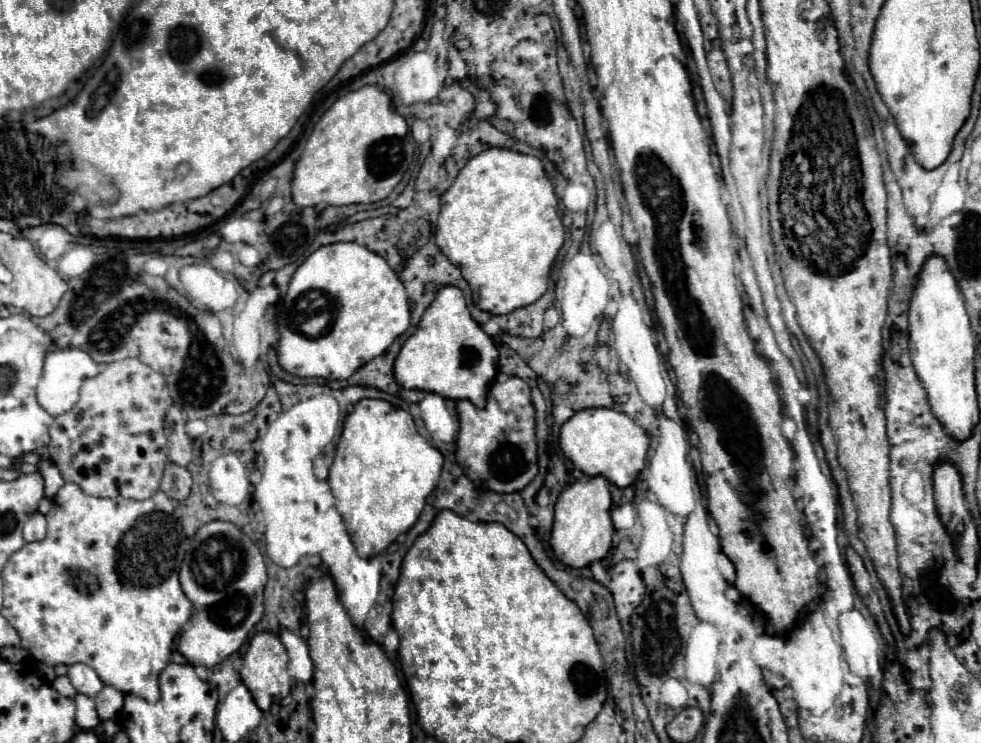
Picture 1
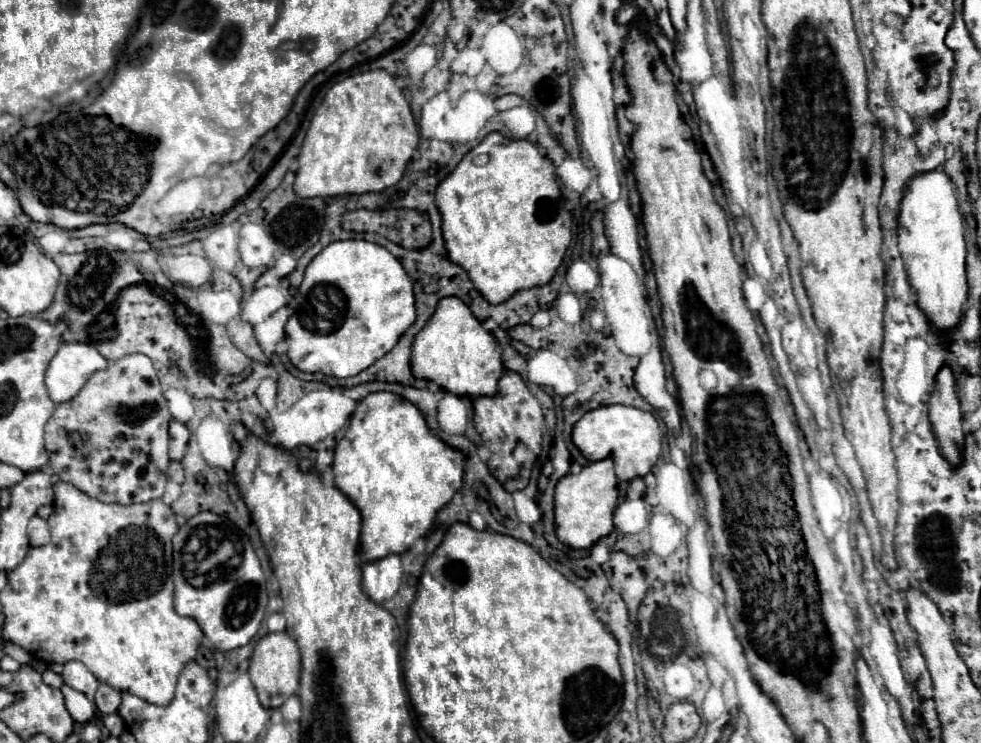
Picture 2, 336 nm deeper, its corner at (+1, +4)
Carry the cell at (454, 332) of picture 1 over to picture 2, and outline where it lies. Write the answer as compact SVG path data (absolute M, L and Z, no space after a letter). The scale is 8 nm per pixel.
M457 297L441 299L433 319L415 335L411 347L411 371L415 379L437 383L443 391L461 397L495 395L497 381L503 375L501 347L495 337L481 327L471 309Z

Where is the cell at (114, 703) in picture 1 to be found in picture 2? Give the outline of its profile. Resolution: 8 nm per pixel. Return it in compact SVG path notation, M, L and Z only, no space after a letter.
M99 685L97 693L95 693L95 705L103 715L109 713L117 713L119 705L121 705L121 693L109 685Z

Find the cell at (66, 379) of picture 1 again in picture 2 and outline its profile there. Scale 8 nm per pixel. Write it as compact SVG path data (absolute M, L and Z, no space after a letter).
M61 343L57 355L45 371L45 387L49 397L57 405L73 399L85 381L107 365L107 359L87 343Z

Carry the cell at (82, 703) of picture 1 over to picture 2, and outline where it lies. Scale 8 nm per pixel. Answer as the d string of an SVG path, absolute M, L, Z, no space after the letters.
M63 685L61 691L63 691L63 697L65 697L67 711L71 713L71 717L73 717L77 723L87 723L87 721L95 715L95 705L93 705L93 701L89 701L85 695L81 695L79 691L71 689L69 685Z

